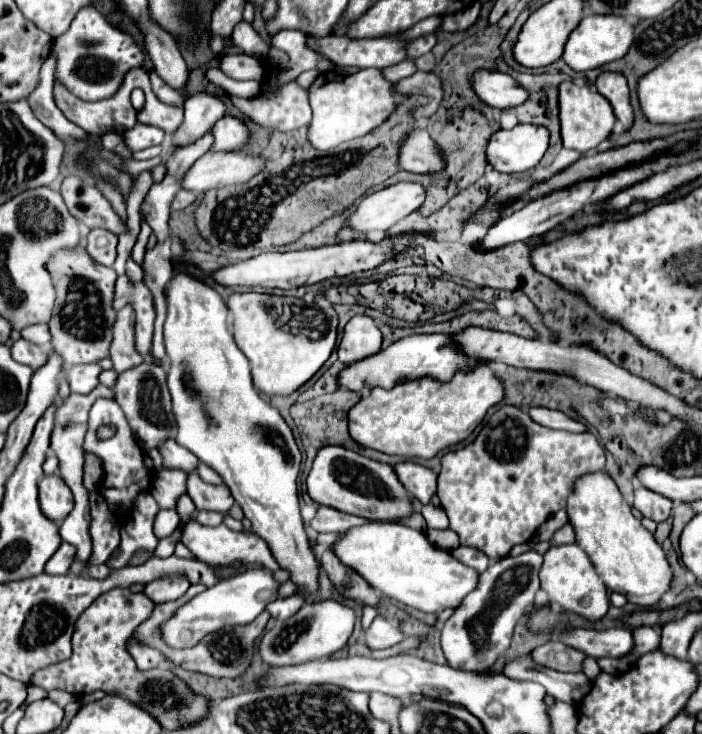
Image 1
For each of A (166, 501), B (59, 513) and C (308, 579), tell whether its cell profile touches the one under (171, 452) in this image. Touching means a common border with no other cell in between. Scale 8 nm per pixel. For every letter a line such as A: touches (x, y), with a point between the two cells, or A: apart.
A: touches (175, 469)
B: apart
C: touches (186, 449)

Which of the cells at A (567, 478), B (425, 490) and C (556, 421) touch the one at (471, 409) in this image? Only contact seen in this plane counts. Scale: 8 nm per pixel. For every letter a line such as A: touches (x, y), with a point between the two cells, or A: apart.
A: touches (453, 447)
B: touches (413, 459)
C: apart

